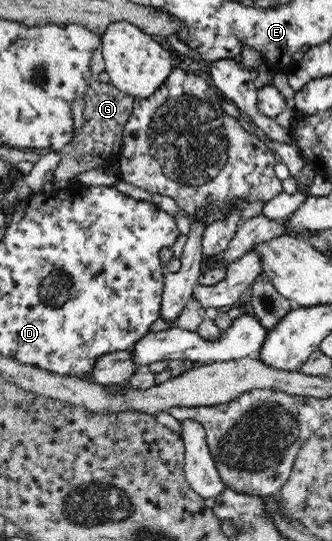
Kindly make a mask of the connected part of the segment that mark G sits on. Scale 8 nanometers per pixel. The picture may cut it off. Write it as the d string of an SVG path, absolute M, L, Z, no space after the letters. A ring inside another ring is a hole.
M97 79L89 85L84 99L85 124L83 124L81 132L75 134L69 144L60 148L61 163L52 174L53 183L61 180L75 180L83 172L99 169L101 166L111 163L110 156L120 152L122 131L131 117L133 106L137 100L135 97L120 92L110 81L101 83Z

